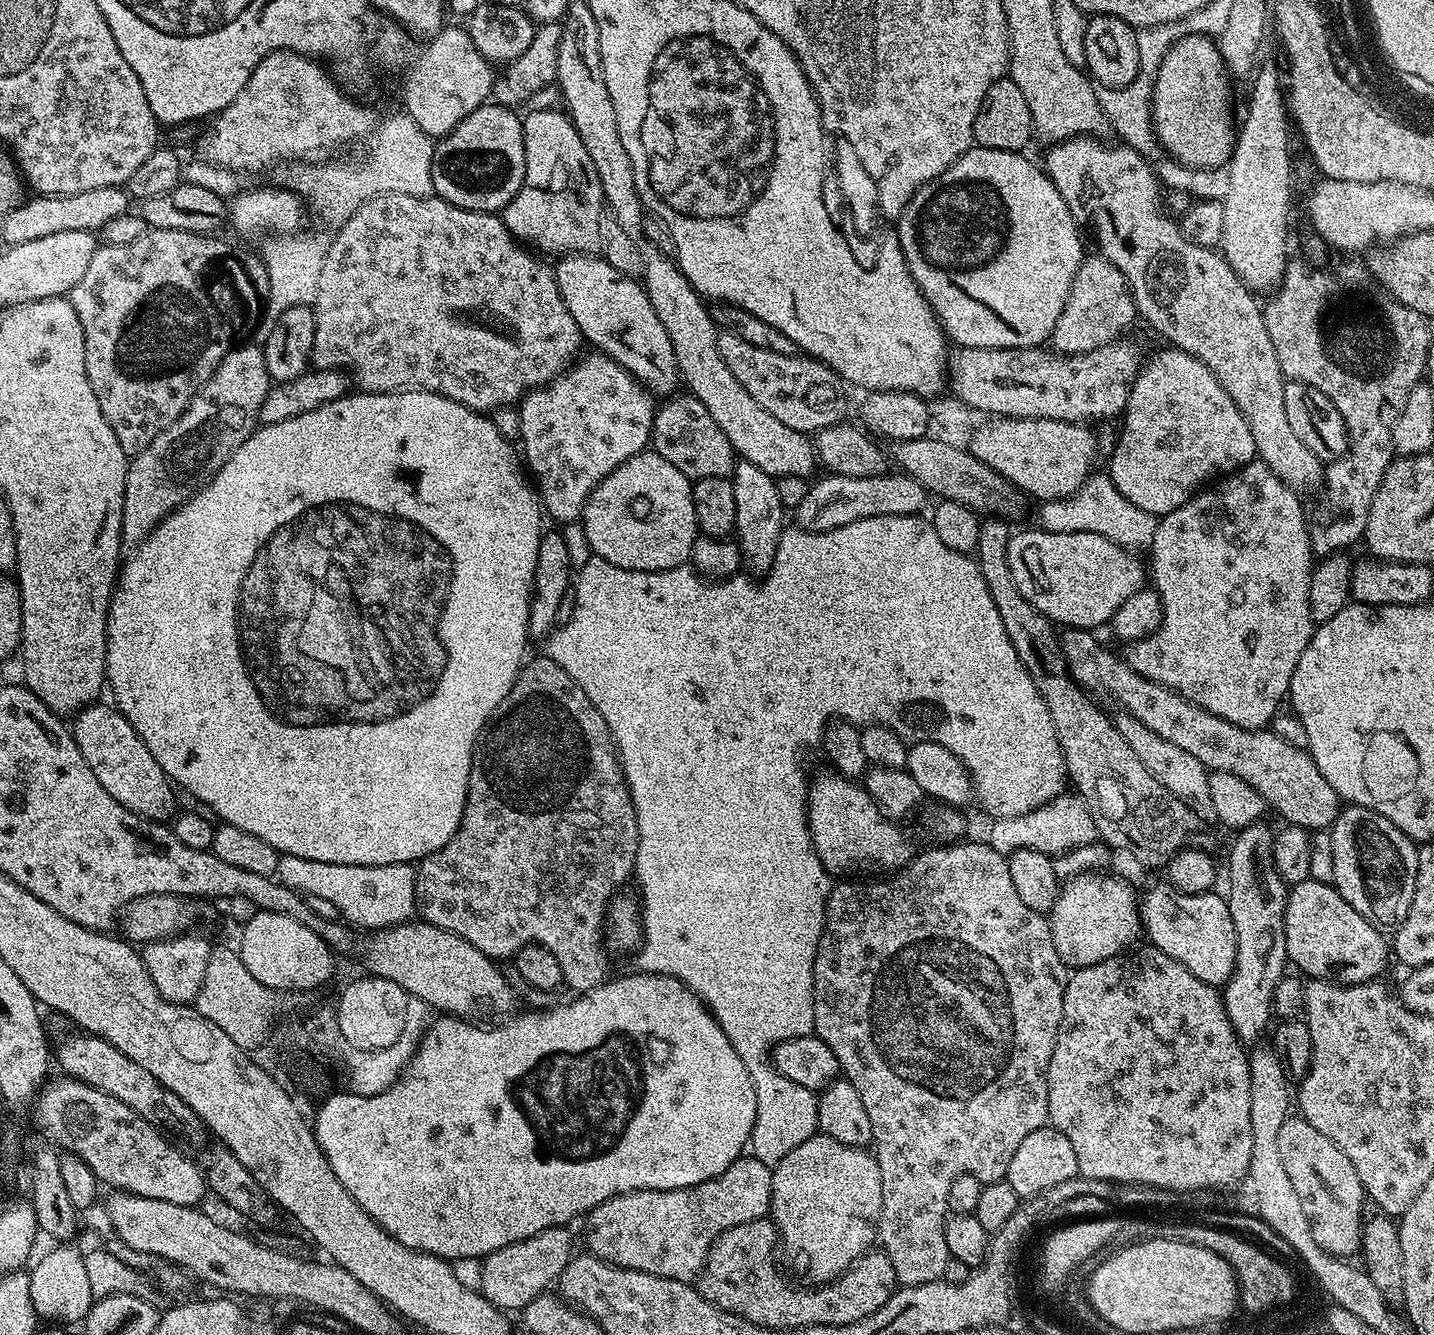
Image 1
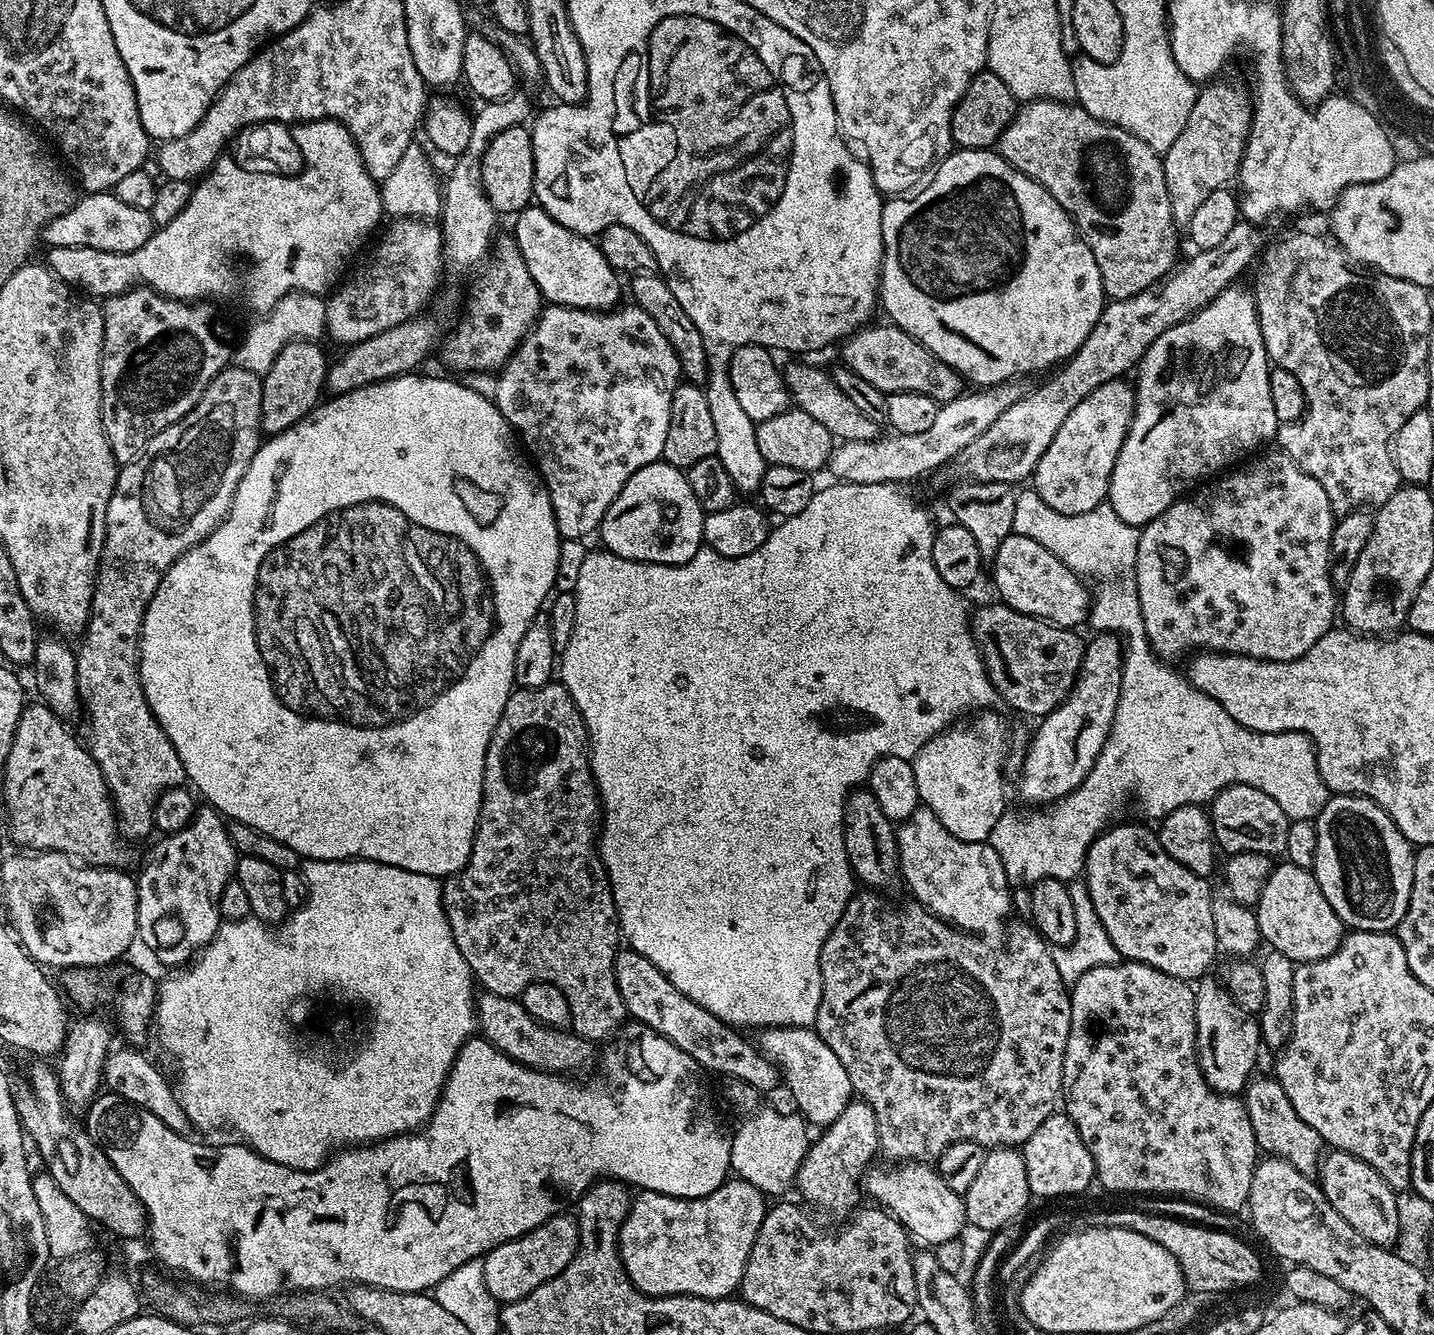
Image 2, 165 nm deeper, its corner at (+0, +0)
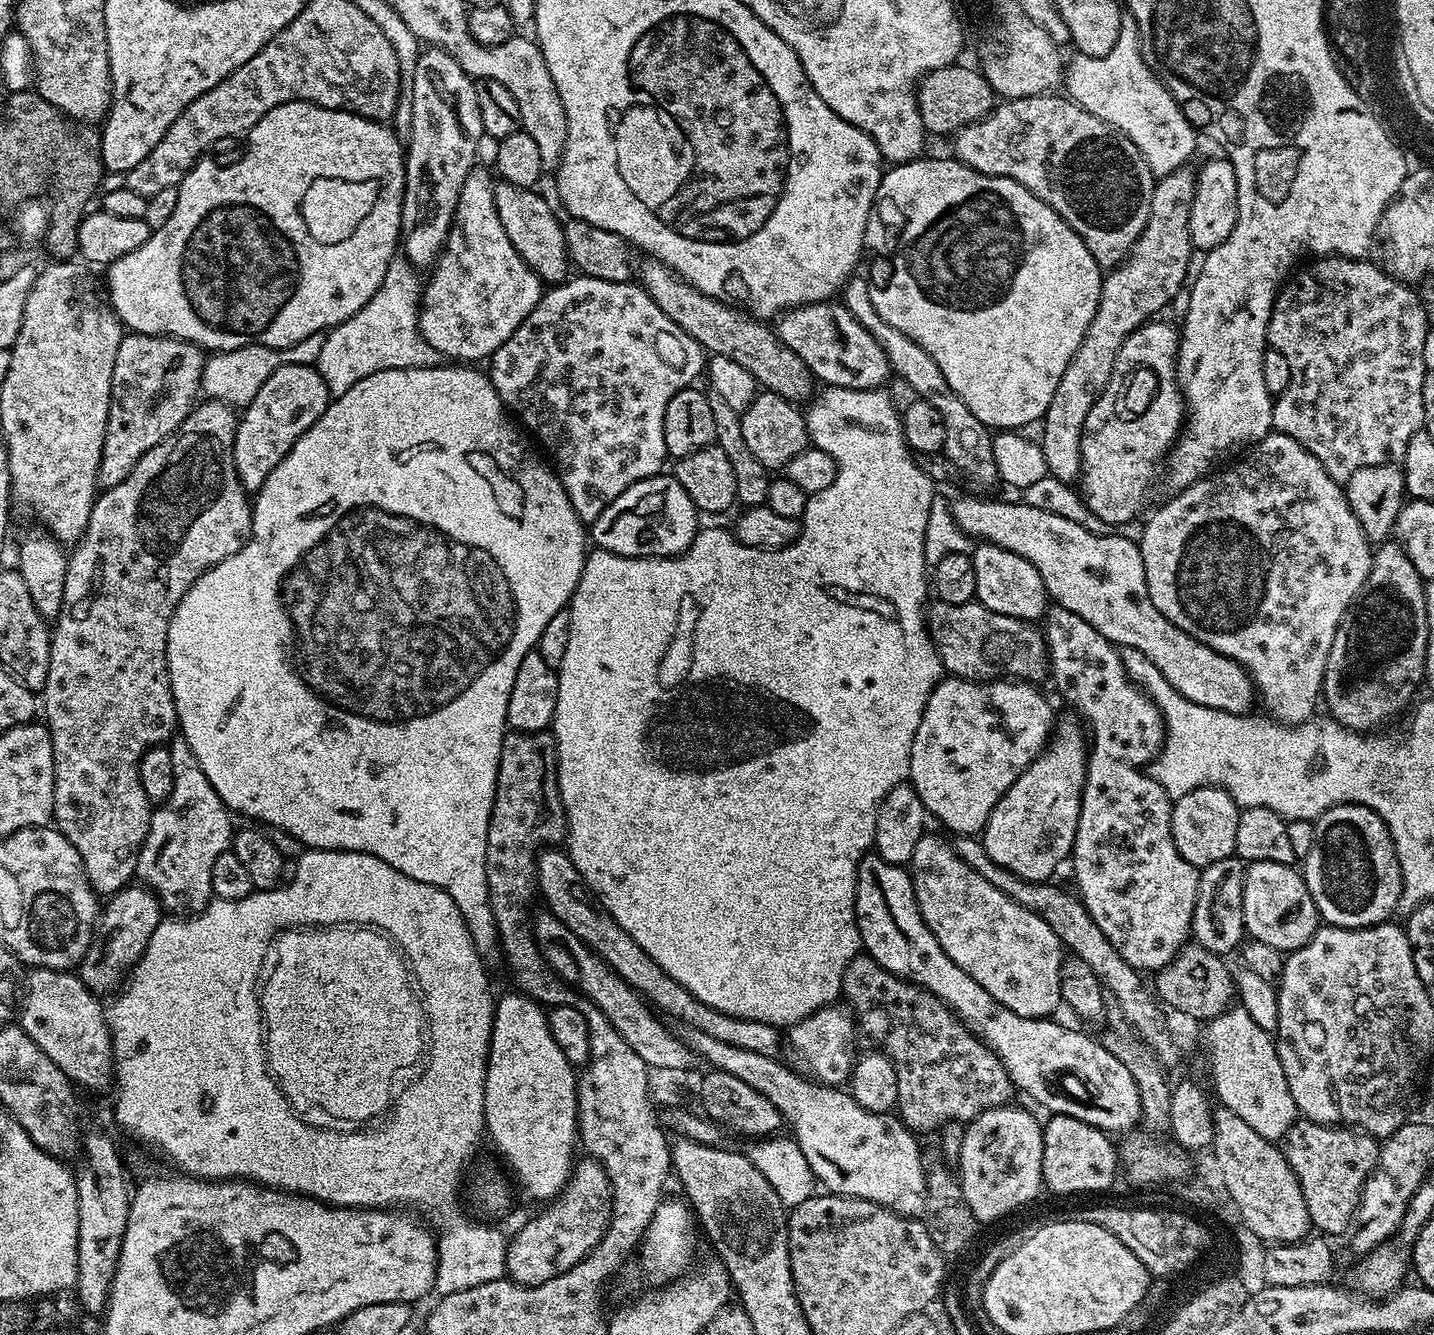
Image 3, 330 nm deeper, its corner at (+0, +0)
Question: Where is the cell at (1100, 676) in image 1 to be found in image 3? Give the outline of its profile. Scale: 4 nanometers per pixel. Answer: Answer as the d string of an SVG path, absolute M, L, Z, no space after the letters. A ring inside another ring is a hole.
M941 600L929 603L926 608L926 623L928 626L928 633L930 638L934 642L934 646L938 650L940 655L940 661L944 664L945 673L951 674L953 677L961 680L980 680L981 678L1015 678L1020 682L1040 682L1040 679L1047 677L1050 672L1050 665L1048 663L1048 643L1044 641L1044 633L1035 623L1027 620L1019 620L1013 616L1007 616L1006 614L998 614L994 610L987 608L985 604L979 602L973 602L971 604L947 604Z

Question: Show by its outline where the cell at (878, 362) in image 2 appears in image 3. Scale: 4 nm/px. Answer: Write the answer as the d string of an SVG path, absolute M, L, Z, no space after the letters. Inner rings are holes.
M825 302L790 308L775 321L774 331L781 342L806 362L817 381L825 380L832 388L866 392L879 389L879 384L886 383L890 377L888 359L882 346L878 346L874 334L853 318L843 303Z

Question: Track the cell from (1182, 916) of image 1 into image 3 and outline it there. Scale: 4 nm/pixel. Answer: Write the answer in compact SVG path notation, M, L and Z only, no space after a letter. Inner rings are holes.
M1052 606L1047 609L1046 619L1042 624L1042 631L1044 633L1044 641L1048 643L1050 680L1056 683L1056 688L1064 695L1065 702L1068 703L1070 707L1080 712L1078 713L1079 719L1083 721L1085 725L1092 724L1092 732L1090 728L1090 747L1088 750L1088 773L1084 779L1084 792L1080 796L1078 830L1076 831L1072 855L1070 857L1072 872L1076 875L1077 886L1080 887L1078 896L1080 900L1083 901L1084 908L1089 912L1090 918L1097 924L1098 929L1102 930L1102 933L1105 934L1110 945L1114 946L1118 954L1120 954L1130 966L1139 970L1141 973L1147 974L1147 972L1149 972L1149 974L1155 974L1159 972L1161 968L1166 967L1166 965L1180 953L1180 949L1183 948L1185 944L1189 943L1192 934L1192 919L1194 918L1196 899L1198 898L1198 886L1200 885L1200 872L1190 862L1186 862L1186 858L1182 858L1182 854L1178 854L1178 846L1174 846L1174 838L1172 837L1172 805L1174 802L1166 794L1166 790L1162 790L1162 786L1158 786L1158 782L1151 774L1147 771L1139 772L1139 770L1132 765L1140 764L1143 760L1145 760L1145 762L1151 762L1160 755L1160 750L1164 746L1164 738L1166 735L1164 715L1160 713L1158 705L1148 697L1147 692L1143 692L1126 674L1124 663L1120 657L1121 649L1106 638L1102 638L1102 634L1098 634L1098 630L1094 630L1094 626L1090 626L1090 622L1078 618L1078 614L1074 614L1070 610L1059 606Z

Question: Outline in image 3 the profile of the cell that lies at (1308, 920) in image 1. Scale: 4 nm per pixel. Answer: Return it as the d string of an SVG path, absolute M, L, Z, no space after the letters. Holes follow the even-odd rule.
M1254 860L1245 867L1242 914L1244 931L1251 939L1266 942L1266 946L1274 946L1285 954L1308 944L1322 924L1303 875L1293 865L1278 862Z

